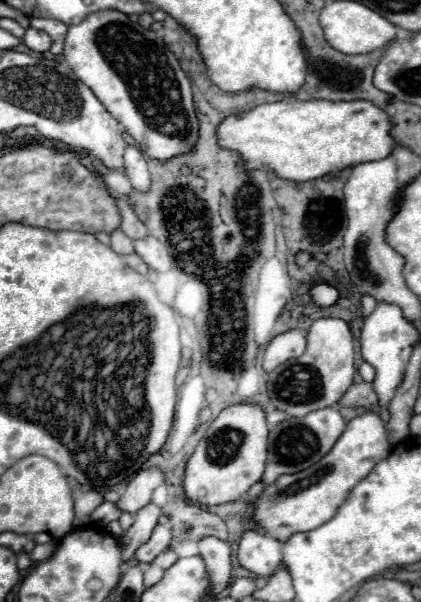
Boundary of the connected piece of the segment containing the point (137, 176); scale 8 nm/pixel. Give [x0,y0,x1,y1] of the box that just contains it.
[124,146,150,192]

